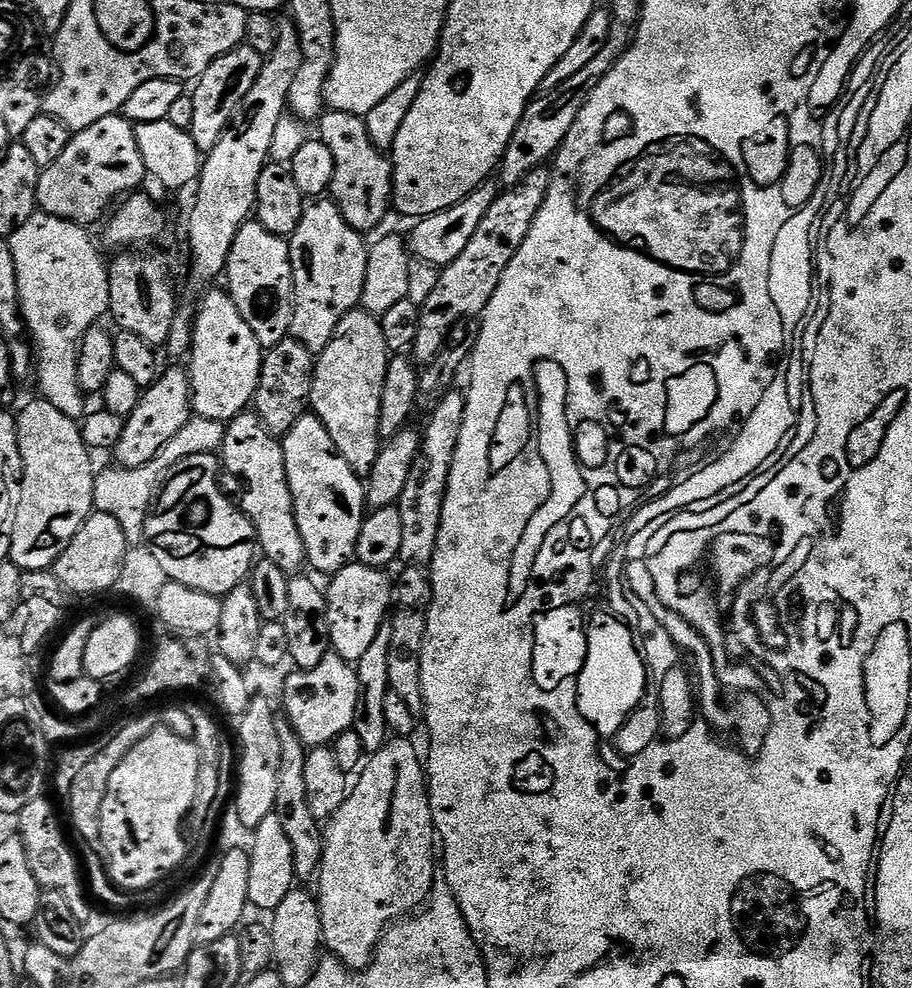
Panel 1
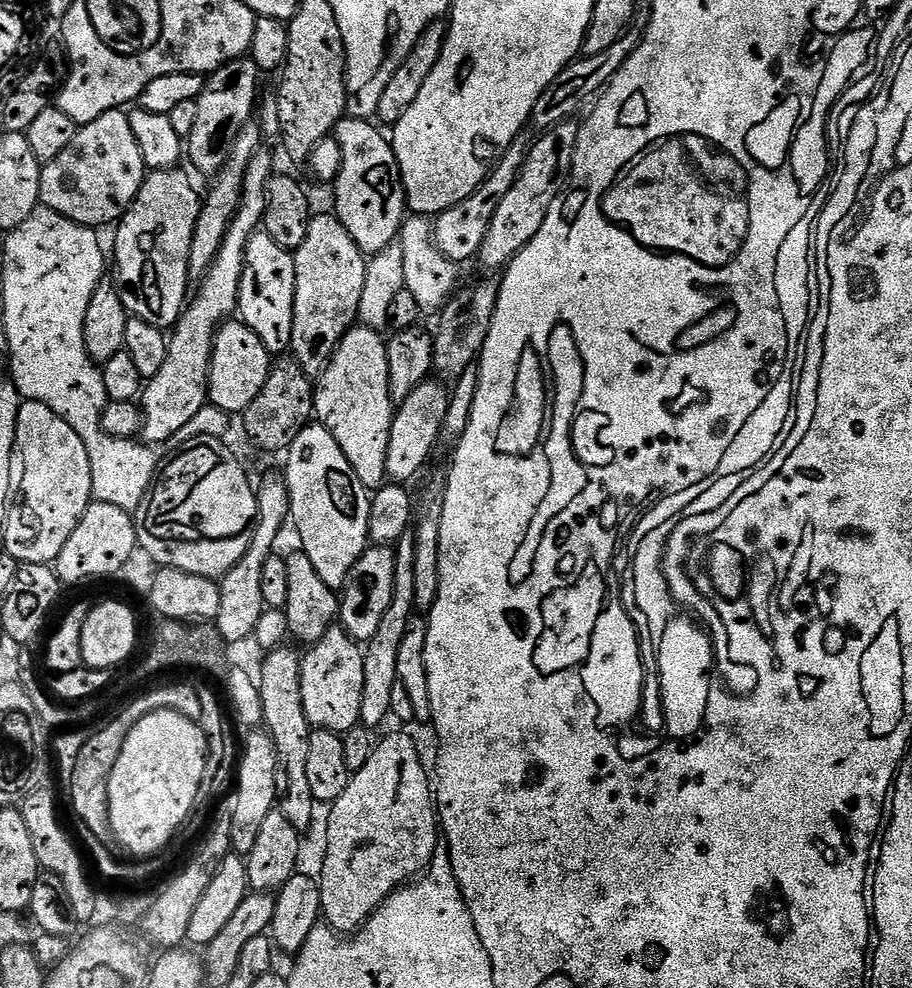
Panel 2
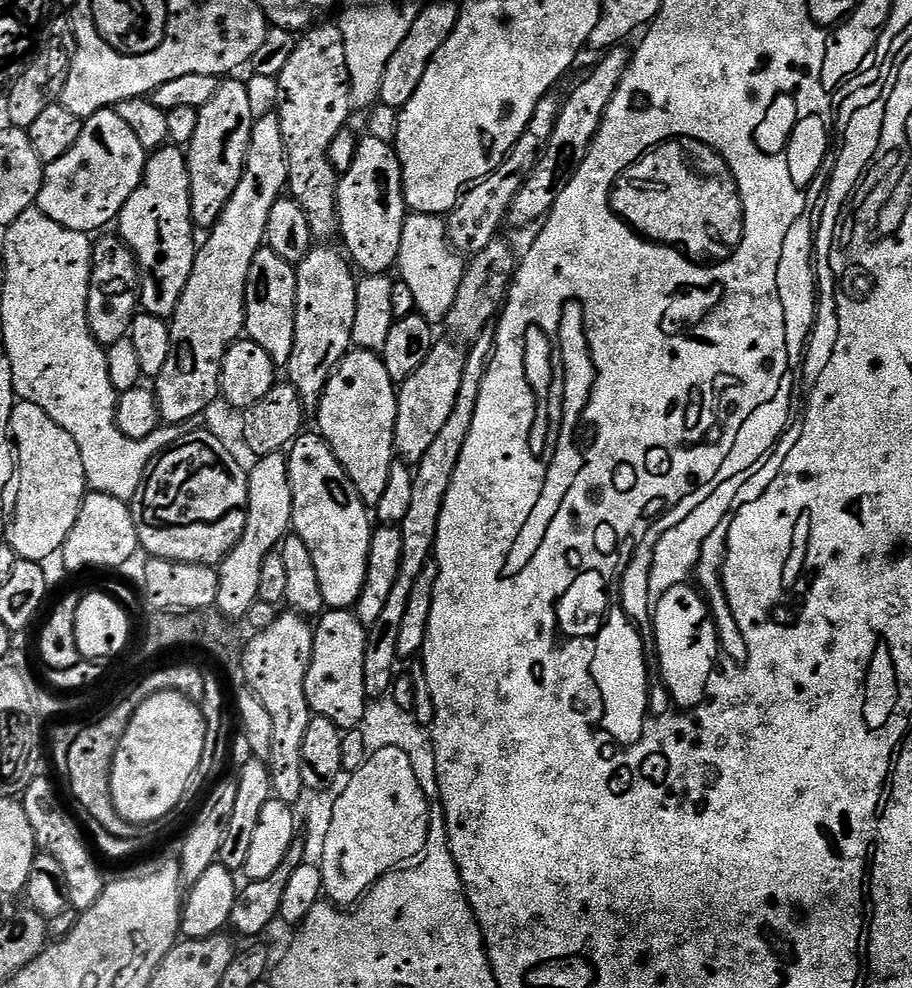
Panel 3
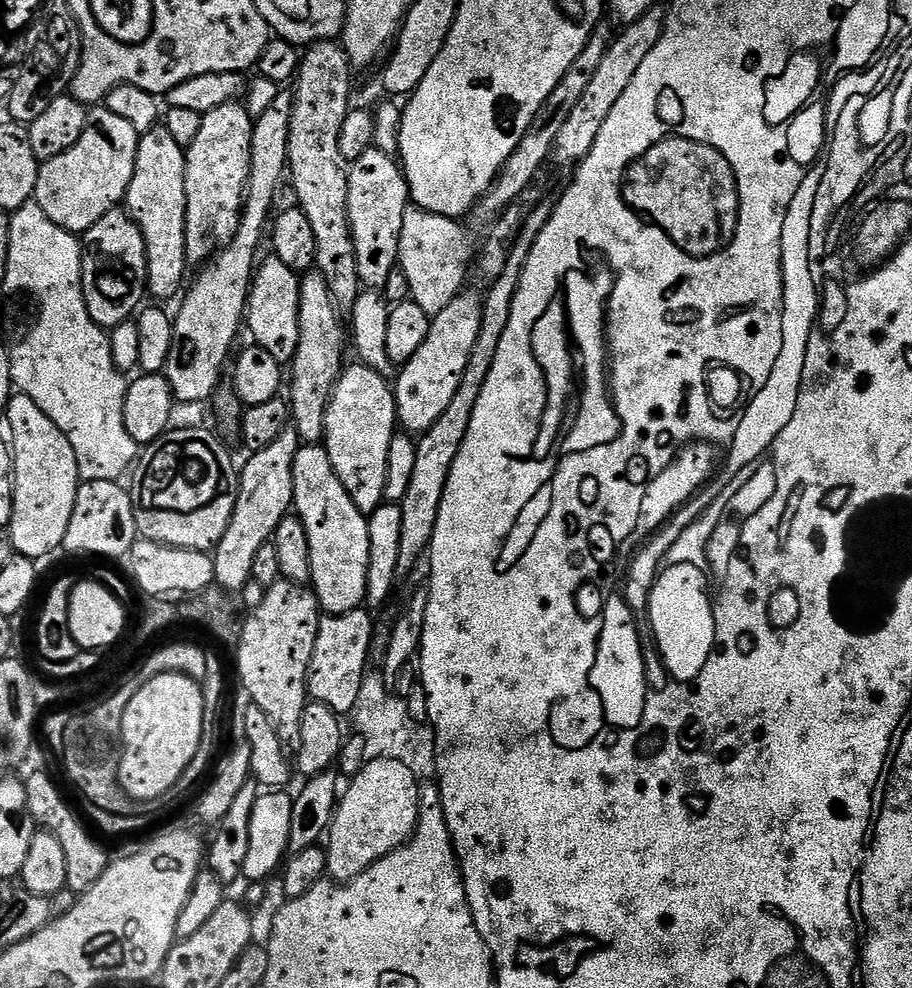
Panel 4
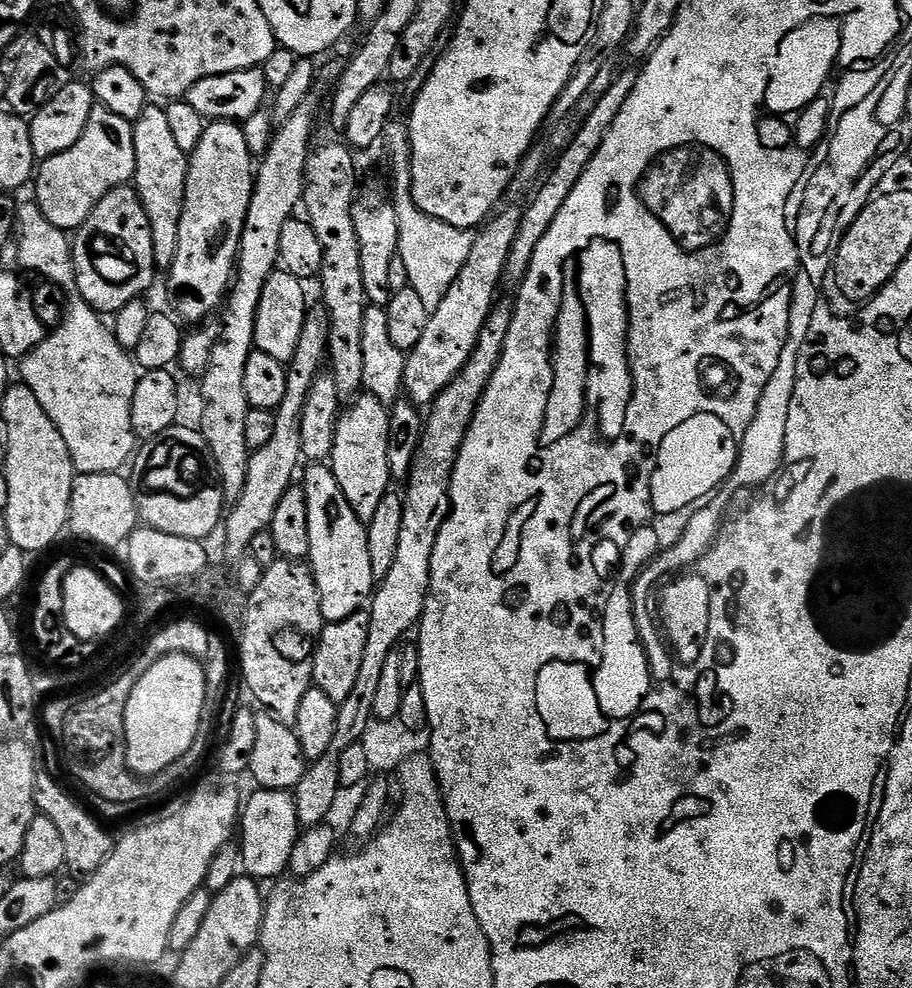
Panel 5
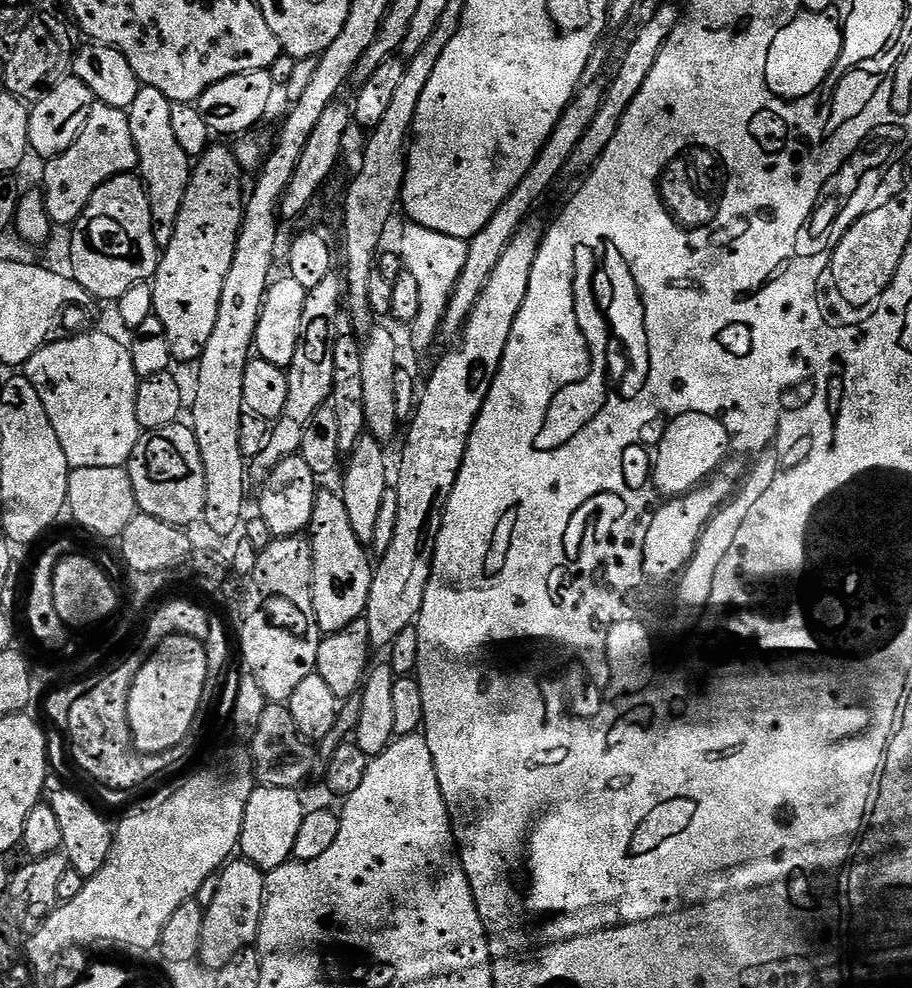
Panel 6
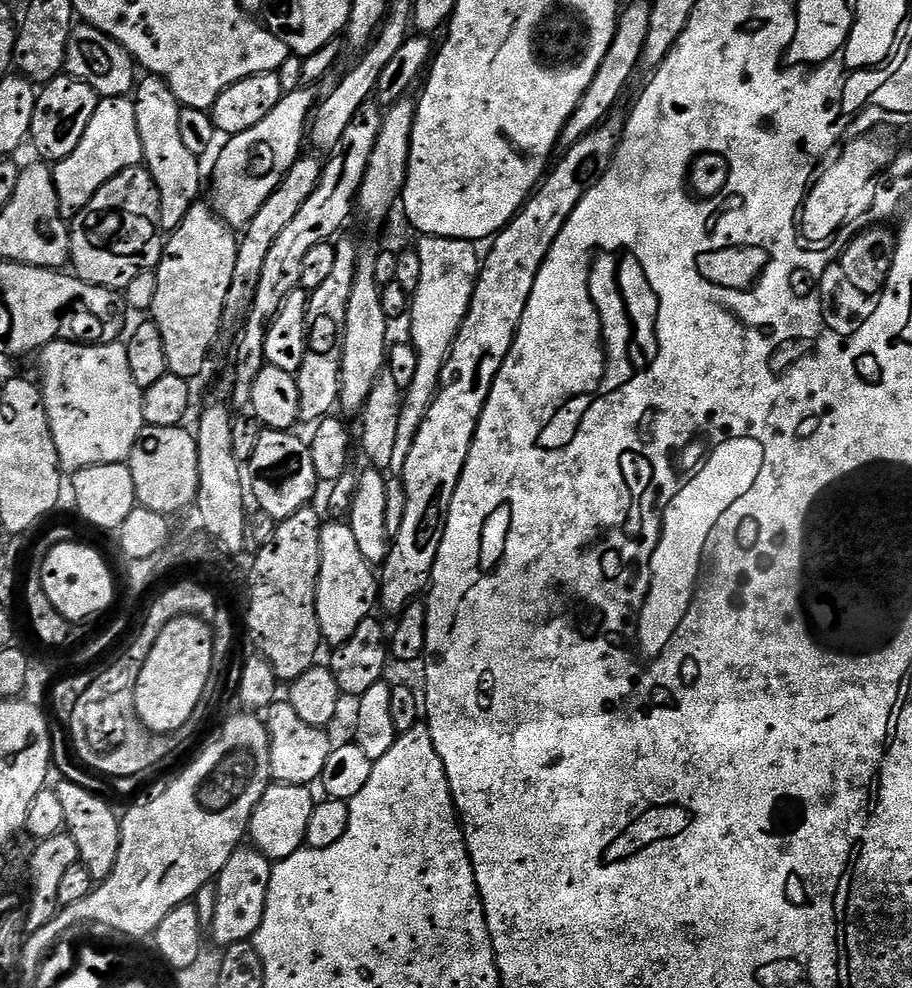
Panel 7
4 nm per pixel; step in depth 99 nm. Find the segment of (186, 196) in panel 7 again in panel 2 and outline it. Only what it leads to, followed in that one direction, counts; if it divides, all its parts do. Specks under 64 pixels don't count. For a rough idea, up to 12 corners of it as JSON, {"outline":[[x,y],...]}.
{"outline":[[183,167],[145,175],[115,225],[129,317],[175,328],[202,203]]}

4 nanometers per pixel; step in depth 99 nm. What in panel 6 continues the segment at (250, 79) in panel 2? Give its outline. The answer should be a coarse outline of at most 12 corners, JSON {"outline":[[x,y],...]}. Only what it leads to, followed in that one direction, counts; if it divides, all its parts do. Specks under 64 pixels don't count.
{"outline":[[216,142],[195,161],[150,283],[173,361],[214,334],[246,173]]}

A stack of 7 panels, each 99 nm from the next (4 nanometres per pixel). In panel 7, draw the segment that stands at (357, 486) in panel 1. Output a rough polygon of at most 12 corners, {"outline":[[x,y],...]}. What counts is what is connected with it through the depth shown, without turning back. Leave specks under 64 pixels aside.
{"outline":[[346,522],[320,529],[316,613],[344,644],[378,604],[378,576]]}

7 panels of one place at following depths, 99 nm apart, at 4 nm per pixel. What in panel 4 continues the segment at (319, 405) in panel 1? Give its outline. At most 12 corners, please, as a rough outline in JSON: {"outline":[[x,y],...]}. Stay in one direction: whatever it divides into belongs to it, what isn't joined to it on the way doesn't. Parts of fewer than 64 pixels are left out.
{"outline":[[359,362],[332,390],[322,447],[354,506],[385,503],[396,393]]}

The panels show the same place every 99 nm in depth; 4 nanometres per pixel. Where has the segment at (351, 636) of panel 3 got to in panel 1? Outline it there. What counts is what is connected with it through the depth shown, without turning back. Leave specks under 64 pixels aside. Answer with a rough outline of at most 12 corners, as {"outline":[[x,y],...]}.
{"outline":[[328,651],[284,680],[284,712],[305,749],[352,731],[353,661]]}

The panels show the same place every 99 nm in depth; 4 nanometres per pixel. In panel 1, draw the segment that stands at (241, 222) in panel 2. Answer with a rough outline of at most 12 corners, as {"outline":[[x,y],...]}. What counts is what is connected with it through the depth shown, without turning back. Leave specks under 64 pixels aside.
{"outline":[[187,371],[141,391],[114,449],[146,466],[193,415]]}

